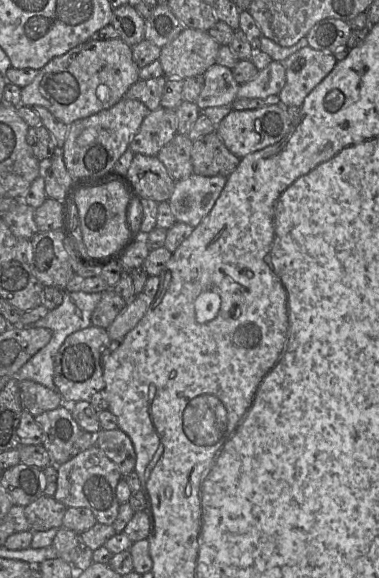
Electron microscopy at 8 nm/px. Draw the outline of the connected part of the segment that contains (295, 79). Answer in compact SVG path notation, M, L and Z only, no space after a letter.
M306 46L282 63L286 82L278 94L283 106L301 107L305 97L332 71L336 64L332 53Z

